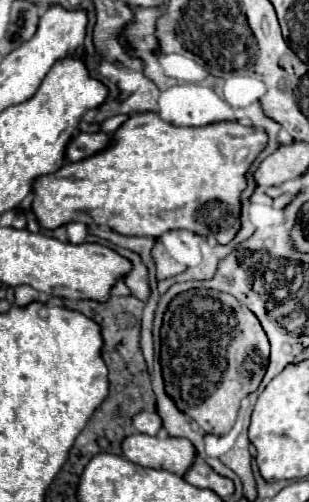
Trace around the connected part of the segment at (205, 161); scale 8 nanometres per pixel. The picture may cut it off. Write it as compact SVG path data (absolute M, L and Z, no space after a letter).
M147 112L147 114L133 114L129 116L113 134L111 134L111 142L107 148L103 148L101 152L81 160L81 162L67 162L63 164L55 174L47 174L47 176L39 176L33 182L33 214L37 216L41 228L45 230L55 230L59 226L65 226L69 222L83 222L87 226L91 224L105 224L111 230L125 234L125 236L161 236L163 232L169 232L173 228L181 228L181 230L191 230L203 236L211 236L213 240L217 240L219 244L227 244L235 238L235 234L239 232L239 212L241 212L241 204L239 204L239 194L245 188L245 172L249 170L251 162L257 158L257 154L267 146L267 134L263 130L253 130L247 128L239 122L219 122L219 124L209 124L203 128L175 128L173 124L163 122L157 114Z

